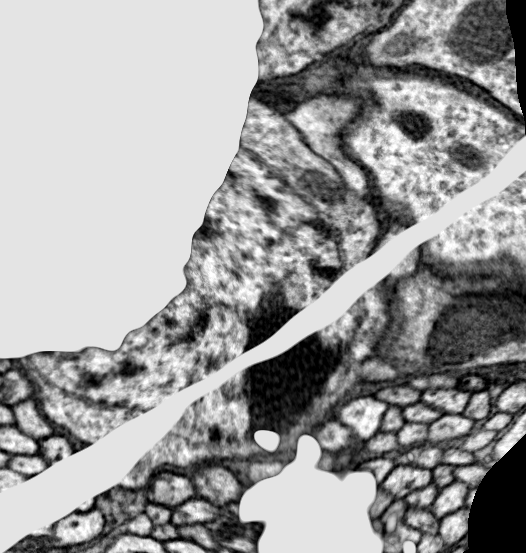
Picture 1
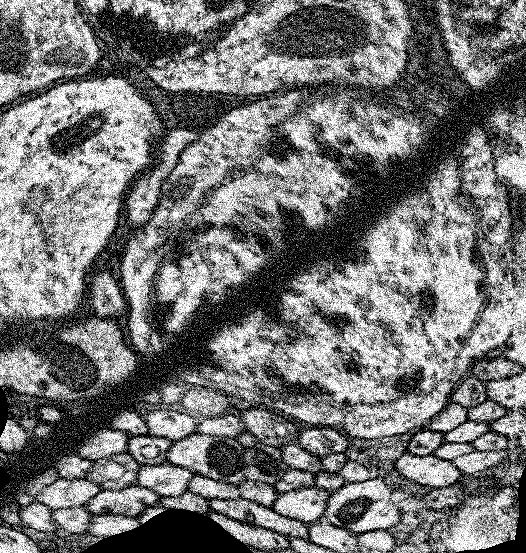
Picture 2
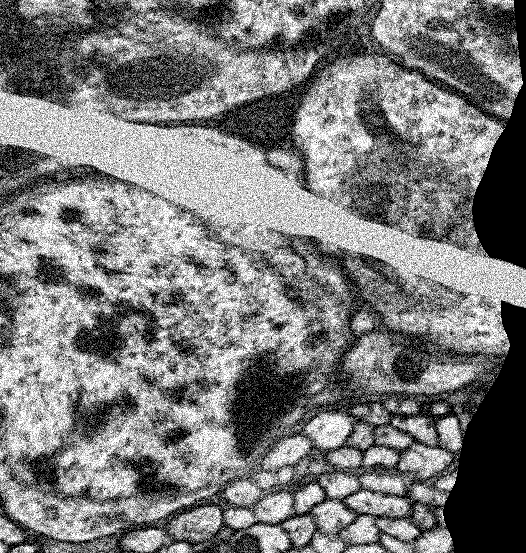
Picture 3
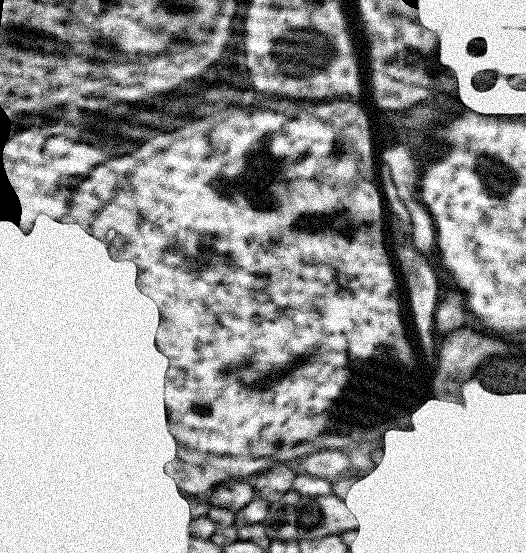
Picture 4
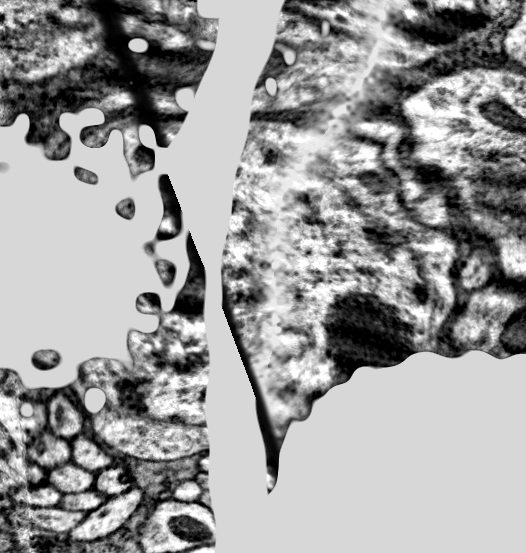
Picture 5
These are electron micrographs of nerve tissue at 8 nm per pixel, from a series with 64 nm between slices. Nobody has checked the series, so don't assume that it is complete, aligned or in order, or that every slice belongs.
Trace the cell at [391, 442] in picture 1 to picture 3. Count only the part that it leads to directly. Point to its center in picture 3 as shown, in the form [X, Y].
[346, 458]

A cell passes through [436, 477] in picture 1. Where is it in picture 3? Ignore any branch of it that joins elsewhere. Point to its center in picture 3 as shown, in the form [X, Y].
[422, 516]

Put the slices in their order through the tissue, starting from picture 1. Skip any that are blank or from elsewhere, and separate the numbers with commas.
1, 4, 2, 5, 3

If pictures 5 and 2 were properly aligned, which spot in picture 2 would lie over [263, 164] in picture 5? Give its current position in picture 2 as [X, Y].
[295, 149]

